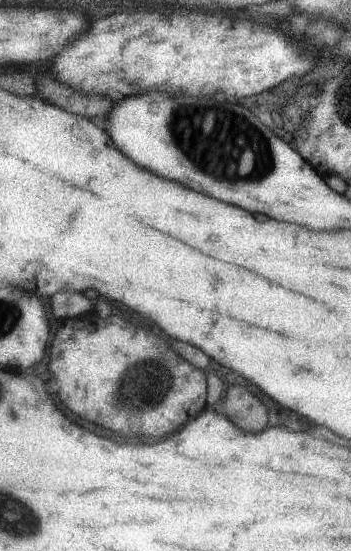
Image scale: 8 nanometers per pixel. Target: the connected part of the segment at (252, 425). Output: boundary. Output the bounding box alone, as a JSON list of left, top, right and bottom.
[223,385,268,431]

